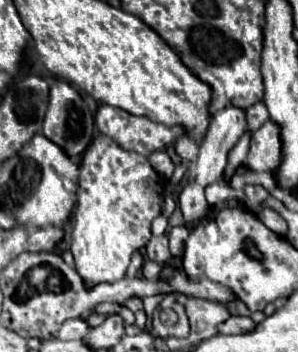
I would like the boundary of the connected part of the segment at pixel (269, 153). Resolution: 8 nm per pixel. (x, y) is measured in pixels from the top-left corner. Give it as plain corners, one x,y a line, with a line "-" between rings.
267,120
255,134
251,134
251,146
245,160
247,170
273,172
281,160
281,138
279,126

